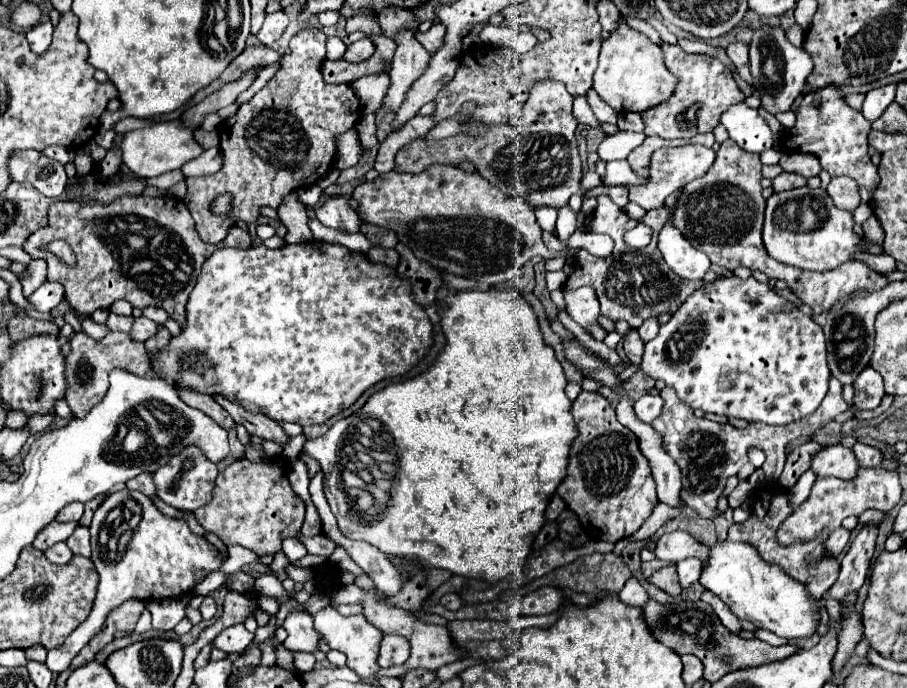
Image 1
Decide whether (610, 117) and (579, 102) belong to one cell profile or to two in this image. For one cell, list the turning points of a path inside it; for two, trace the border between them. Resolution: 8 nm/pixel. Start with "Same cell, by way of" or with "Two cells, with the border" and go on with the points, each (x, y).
Two cells, with the border (586, 95), (586, 100), (588, 100), (596, 120), (601, 123)

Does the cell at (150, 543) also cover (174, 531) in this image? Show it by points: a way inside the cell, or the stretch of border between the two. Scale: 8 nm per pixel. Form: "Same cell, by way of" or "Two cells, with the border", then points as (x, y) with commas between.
Same cell, by way of (173, 532)

